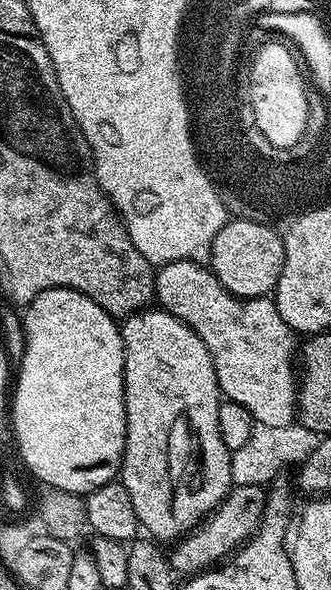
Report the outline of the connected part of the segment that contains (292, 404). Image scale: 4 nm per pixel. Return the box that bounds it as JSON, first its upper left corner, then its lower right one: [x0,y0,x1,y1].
[154,260,298,427]

